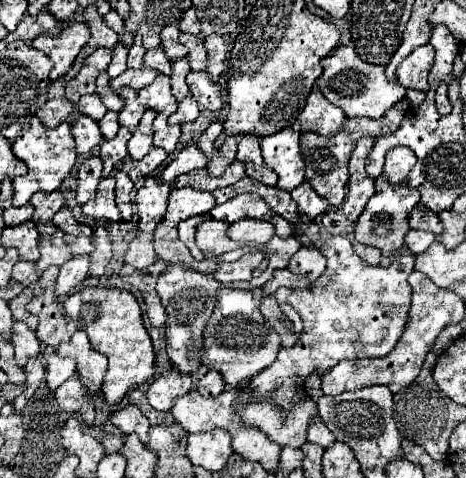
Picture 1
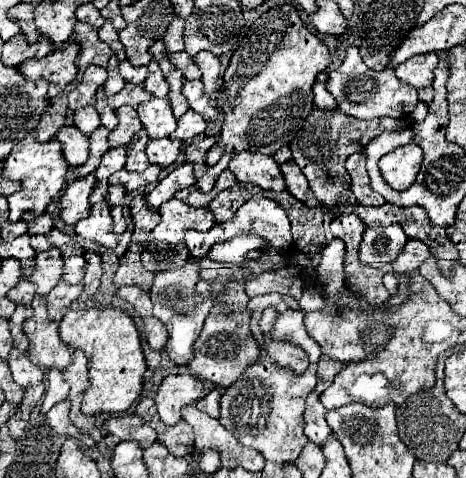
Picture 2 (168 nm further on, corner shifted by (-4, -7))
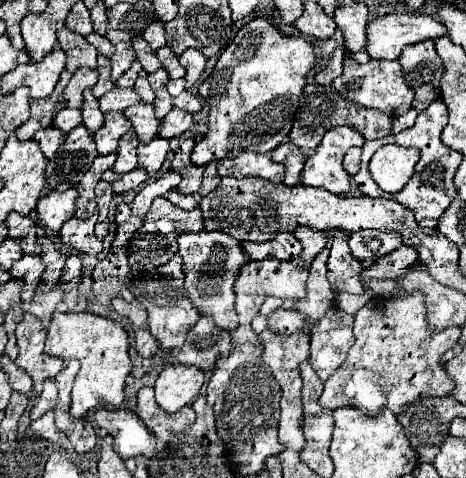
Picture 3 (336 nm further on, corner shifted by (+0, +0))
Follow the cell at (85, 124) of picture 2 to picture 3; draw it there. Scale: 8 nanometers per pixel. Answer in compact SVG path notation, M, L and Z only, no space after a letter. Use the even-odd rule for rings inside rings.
M65 107L65 109L61 109L55 117L53 117L53 127L55 129L59 129L59 131L63 131L63 133L69 133L71 129L75 129L77 125L81 123L81 111L79 109L69 109L69 107Z

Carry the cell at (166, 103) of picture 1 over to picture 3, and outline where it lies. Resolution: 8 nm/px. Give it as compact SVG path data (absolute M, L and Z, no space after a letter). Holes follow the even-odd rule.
M137 103L137 105L129 107L129 109L125 109L123 115L129 119L129 123L133 127L133 133L137 135L139 143L149 143L151 139L157 137L159 119L153 113L153 105Z

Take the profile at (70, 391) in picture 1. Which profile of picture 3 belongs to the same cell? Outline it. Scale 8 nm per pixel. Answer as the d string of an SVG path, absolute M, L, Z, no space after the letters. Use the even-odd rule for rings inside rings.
M47 411L41 419L37 419L37 421L31 423L31 429L33 429L35 435L39 435L39 437L43 437L43 439L55 443L55 445L59 445L59 449L71 453L71 451L73 451L73 445L71 445L71 441L55 427L55 419L53 419L53 417L55 417L55 413L53 413L53 411Z

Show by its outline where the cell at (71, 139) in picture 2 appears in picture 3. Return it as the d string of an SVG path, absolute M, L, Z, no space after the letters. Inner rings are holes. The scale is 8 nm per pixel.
M47 127L47 129L37 131L37 133L33 135L33 139L39 143L43 155L45 155L47 159L51 159L51 157L57 153L57 149L63 145L65 135L63 135L59 129L55 129L55 127Z

